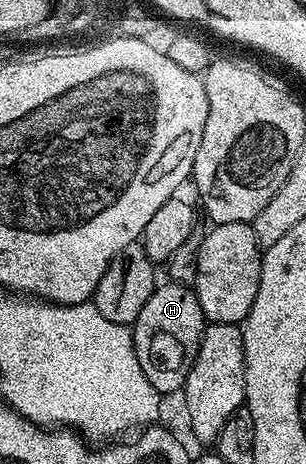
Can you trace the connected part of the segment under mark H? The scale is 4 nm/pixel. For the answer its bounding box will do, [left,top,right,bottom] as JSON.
[133,280,205,396]

